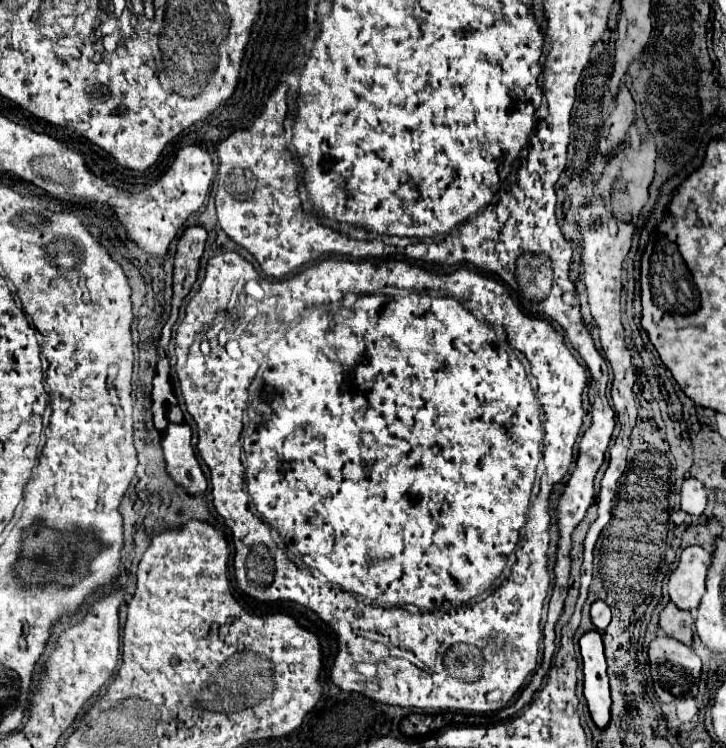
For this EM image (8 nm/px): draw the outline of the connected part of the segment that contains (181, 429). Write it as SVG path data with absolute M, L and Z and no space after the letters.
M169 424L161 438L161 446L171 478L189 494L203 494L207 480L191 446L191 428L187 424Z

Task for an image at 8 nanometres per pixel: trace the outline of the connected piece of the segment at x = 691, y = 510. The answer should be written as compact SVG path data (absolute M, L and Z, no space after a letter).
M685 478L681 486L681 510L685 510L691 516L701 516L707 506L707 494L699 480Z

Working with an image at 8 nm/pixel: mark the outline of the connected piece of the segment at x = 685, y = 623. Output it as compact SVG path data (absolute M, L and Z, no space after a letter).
M669 602L659 616L659 626L667 636L683 642L685 646L691 646L693 618L691 618L689 610L677 610L677 606L673 602Z

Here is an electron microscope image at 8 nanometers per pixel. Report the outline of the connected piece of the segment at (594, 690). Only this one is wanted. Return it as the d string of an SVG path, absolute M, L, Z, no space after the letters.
M597 630L585 632L579 640L581 656L583 656L583 674L585 674L585 698L591 712L591 718L599 728L609 724L609 678L607 664L603 656L603 642Z

